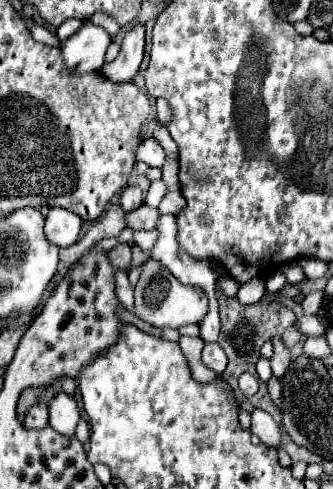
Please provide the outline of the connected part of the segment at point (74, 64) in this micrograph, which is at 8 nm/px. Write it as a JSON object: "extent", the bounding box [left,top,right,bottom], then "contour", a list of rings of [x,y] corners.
{"extent":[61,22,111,74],"contour":[[[83,22],[81,30],[61,42],[61,54],[67,68],[77,74],[101,70],[105,52],[111,44],[109,34],[89,22]]]}

